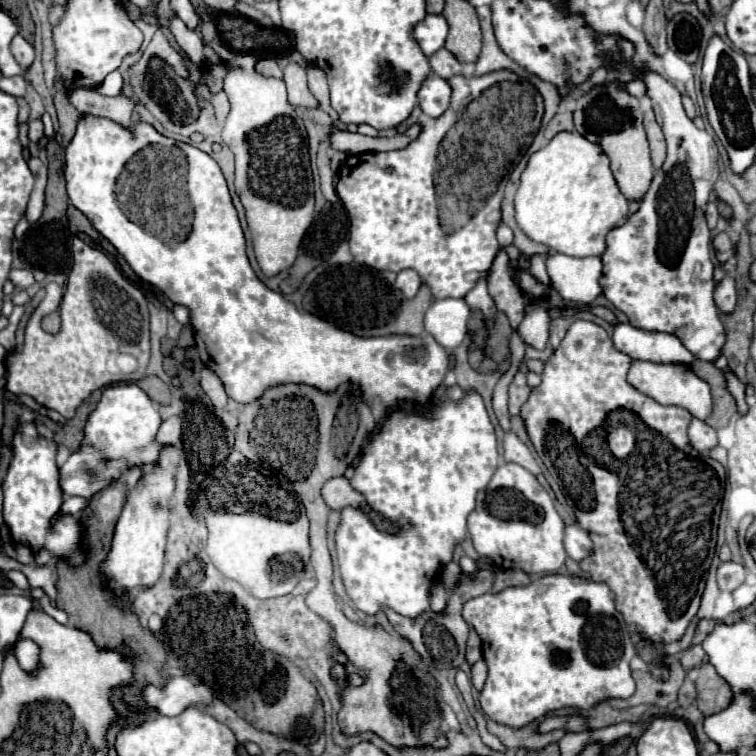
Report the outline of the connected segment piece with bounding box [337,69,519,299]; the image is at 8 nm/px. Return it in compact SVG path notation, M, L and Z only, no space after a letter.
M507 69L481 77L449 77L447 83L451 87L451 103L447 111L435 119L423 119L421 133L405 149L349 155L341 163L337 195L349 215L349 251L357 263L395 273L415 269L421 283L431 289L435 299L465 297L479 279L489 277L493 259L501 249L495 231L501 223L503 185L499 185L497 193L487 199L487 205L469 221L469 225L457 231L445 231L435 205L435 153L443 133L451 129L451 125L459 119L459 113L463 113L463 109L477 99L479 93L493 83L517 79L519 75Z

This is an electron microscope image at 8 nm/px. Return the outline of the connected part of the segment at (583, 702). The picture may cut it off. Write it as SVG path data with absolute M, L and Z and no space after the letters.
M545 575L545 577L539 577L539 579L531 581L529 585L507 587L501 593L485 593L481 597L475 597L475 599L467 601L463 605L463 619L477 631L477 635L481 637L481 643L483 643L481 651L483 651L483 659L487 663L487 679L485 679L485 687L481 691L481 709L495 723L519 729L519 727L525 727L531 721L547 715L549 711L555 711L555 709L577 707L581 711L589 711L601 701L627 699L627 697L631 697L635 693L635 681L633 681L631 669L629 669L629 661L635 657L635 645L629 639L623 615L615 609L613 595L611 595L611 591L607 589L605 583L595 583L591 579L573 577L573 575Z

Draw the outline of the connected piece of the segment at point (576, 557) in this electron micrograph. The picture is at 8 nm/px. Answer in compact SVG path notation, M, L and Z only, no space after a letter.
M579 525L565 527L565 551L573 561L583 561L593 553L593 543L589 539L589 533L583 531Z

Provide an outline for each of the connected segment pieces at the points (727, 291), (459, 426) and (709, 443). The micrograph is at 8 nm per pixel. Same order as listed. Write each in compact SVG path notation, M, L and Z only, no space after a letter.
M733 277L721 279L721 281L715 285L715 305L717 305L723 313L733 313L735 301L737 301L735 279L733 279Z
M467 389L461 401L447 399L443 405L435 405L427 411L405 411L397 407L387 413L381 429L369 435L369 441L361 451L351 477L351 487L363 493L369 509L401 527L393 533L383 533L371 525L367 511L345 507L339 513L341 521L335 531L341 579L349 599L359 611L365 615L377 615L389 607L403 617L415 619L429 609L429 591L439 579L443 565L453 559L455 547L465 539L467 517L475 509L475 497L479 489L487 487L497 465L499 453L495 429L481 395L473 389Z
M693 419L691 425L689 425L689 441L691 445L699 451L699 453L705 453L705 451L711 451L715 445L717 445L717 431L713 427L709 427L705 421L701 419Z

